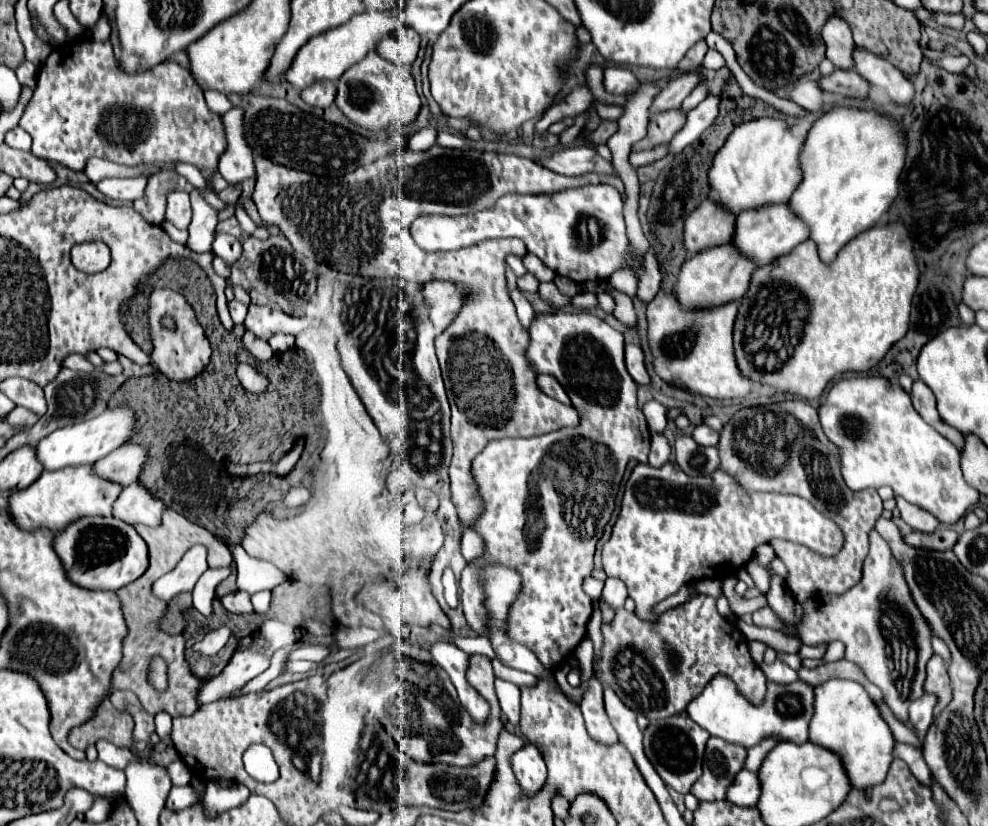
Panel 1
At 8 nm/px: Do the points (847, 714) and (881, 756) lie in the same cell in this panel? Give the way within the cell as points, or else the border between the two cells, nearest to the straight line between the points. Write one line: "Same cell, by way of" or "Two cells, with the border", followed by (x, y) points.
Same cell, by way of (880, 757)

